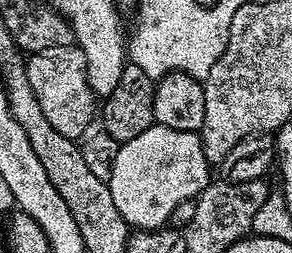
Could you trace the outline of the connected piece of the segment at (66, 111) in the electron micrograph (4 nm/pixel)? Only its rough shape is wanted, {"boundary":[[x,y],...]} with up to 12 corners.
{"boundary":[[77,44],[25,63],[44,119],[81,138],[96,94]]}

